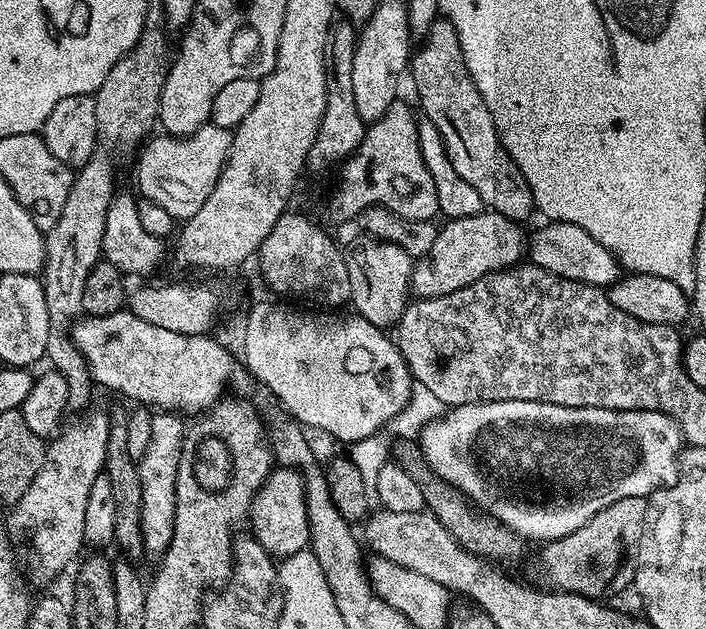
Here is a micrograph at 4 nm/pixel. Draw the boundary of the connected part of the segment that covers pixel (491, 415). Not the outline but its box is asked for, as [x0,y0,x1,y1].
[418,400,682,541]

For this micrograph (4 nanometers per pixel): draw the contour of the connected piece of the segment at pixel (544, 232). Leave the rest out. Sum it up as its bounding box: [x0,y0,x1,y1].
[526,222,622,290]

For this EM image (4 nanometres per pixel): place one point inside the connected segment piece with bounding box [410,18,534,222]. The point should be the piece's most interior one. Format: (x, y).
(449, 97)

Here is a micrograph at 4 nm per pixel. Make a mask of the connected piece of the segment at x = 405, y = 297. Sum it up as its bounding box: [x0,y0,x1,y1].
[347,238,414,330]

